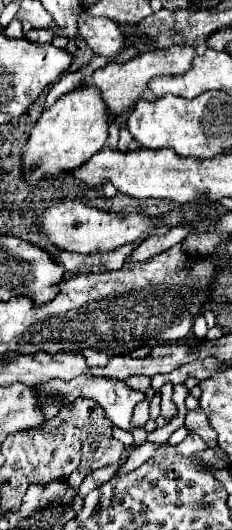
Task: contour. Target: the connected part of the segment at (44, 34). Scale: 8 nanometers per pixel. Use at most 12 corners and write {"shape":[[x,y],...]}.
{"shape":[[33,29],[25,35],[29,41],[49,43],[55,33],[51,29]]}

